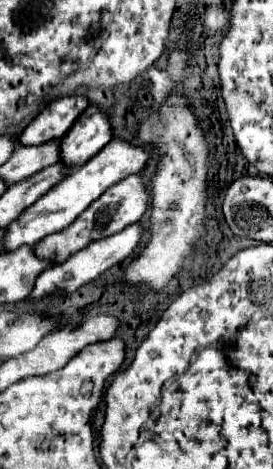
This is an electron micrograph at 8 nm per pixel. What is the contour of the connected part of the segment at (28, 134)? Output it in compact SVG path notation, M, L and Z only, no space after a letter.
M65 97L53 101L27 125L27 129L17 137L17 143L31 147L43 145L51 139L61 139L83 113L83 109L87 109L85 97Z

